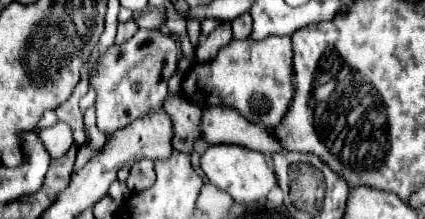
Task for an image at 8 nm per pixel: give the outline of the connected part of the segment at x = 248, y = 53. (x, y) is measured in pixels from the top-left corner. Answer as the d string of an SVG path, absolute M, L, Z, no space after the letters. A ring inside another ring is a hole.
M267 36L265 40L231 40L219 54L187 70L181 82L181 96L201 108L227 106L237 110L245 120L275 128L283 120L293 98L293 48L289 36Z

